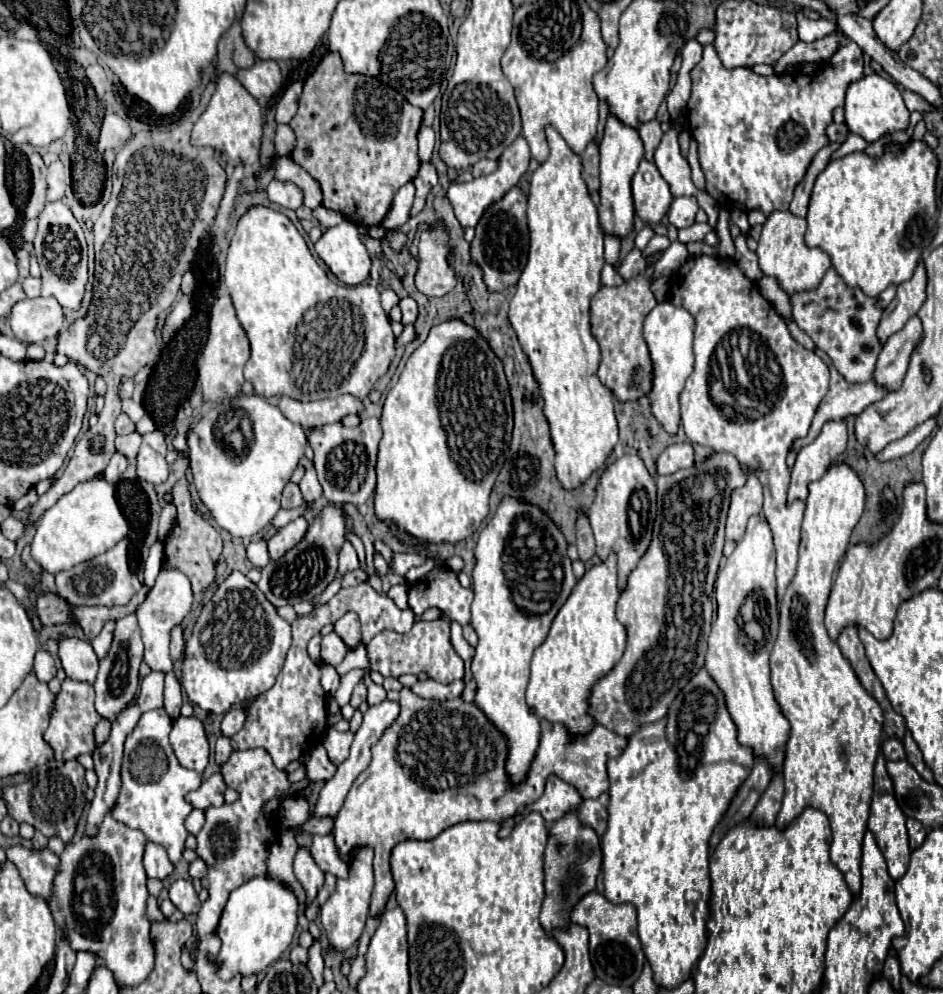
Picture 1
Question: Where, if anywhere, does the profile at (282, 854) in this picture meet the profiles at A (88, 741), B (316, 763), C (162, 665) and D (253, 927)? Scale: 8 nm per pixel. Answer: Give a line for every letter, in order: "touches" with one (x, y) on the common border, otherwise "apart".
A: apart
B: apart
C: apart
D: touches (290, 889)

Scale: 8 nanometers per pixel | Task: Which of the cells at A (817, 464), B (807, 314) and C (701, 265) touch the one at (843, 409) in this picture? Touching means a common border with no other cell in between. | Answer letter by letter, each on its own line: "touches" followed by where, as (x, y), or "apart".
A: touches (820, 430)
B: touches (837, 370)
C: touches (821, 399)

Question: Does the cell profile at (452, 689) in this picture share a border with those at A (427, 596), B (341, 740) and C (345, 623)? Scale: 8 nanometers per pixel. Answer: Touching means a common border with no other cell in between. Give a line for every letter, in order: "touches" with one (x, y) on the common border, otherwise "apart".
A: apart
B: apart
C: apart

